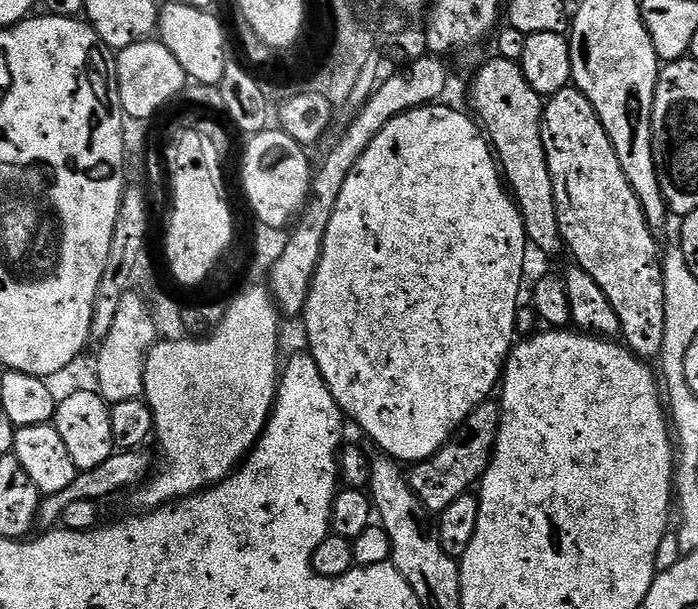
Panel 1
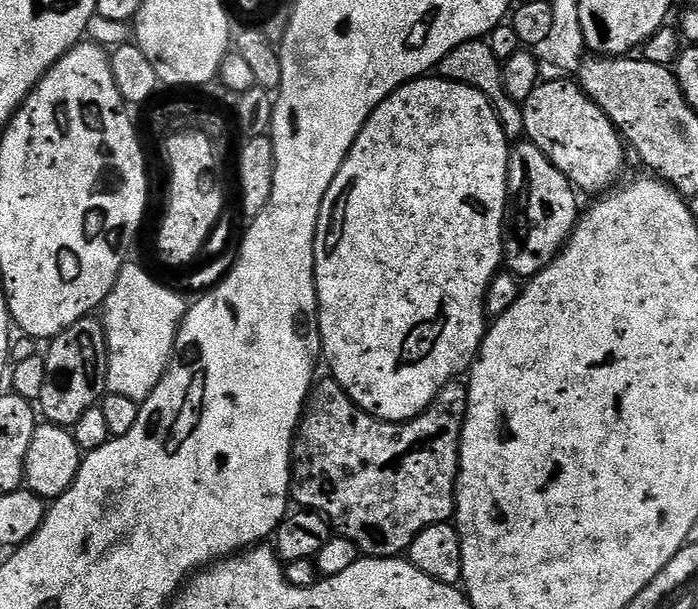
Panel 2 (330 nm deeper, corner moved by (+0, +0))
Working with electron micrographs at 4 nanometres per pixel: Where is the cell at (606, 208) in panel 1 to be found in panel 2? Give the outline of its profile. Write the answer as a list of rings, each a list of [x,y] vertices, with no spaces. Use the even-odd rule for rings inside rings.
[[[545,79],[536,87],[534,94],[530,94],[530,98],[523,100],[522,107],[524,110],[524,136],[531,144],[538,146],[538,150],[542,150],[542,154],[546,154],[546,158],[550,158],[550,162],[554,162],[554,166],[558,166],[558,170],[562,170],[562,174],[566,174],[566,178],[571,182],[573,188],[581,193],[604,194],[621,179],[619,176],[620,171],[624,168],[625,141],[622,139],[621,133],[616,131],[607,114],[585,94],[579,83],[572,81],[571,84],[568,80]]]

